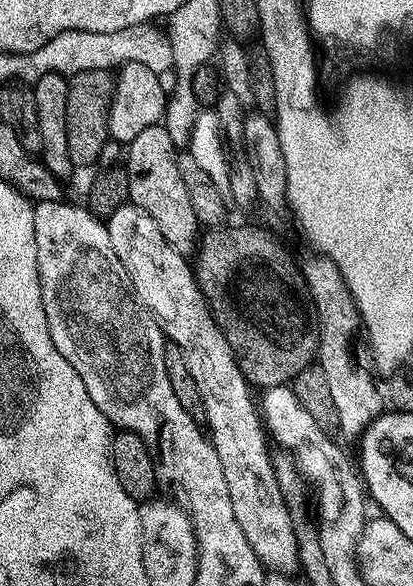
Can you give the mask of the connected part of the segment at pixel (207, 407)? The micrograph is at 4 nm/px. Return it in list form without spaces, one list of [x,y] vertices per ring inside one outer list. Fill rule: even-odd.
[[[132,202],[119,206],[115,214],[107,217],[107,227],[111,238],[111,250],[115,250],[115,258],[123,262],[123,270],[127,270],[133,293],[140,300],[141,307],[150,312],[157,321],[161,331],[165,333],[166,341],[181,353],[183,362],[199,390],[199,398],[205,411],[203,420],[204,423],[209,423],[207,432],[215,446],[215,454],[219,454],[223,478],[227,482],[227,494],[231,494],[235,522],[239,522],[239,527],[243,529],[243,538],[251,542],[251,550],[255,550],[266,569],[289,570],[289,567],[294,567],[298,563],[299,536],[293,533],[293,516],[285,505],[285,492],[277,481],[277,472],[273,469],[272,458],[269,457],[271,440],[255,403],[255,396],[253,400],[251,385],[243,378],[223,330],[219,330],[219,326],[213,320],[208,303],[197,285],[197,279],[193,277],[190,261],[182,253],[175,251],[171,242],[167,242],[167,238],[163,238],[159,226],[155,226],[155,218],[151,218],[151,214],[147,214]]]

